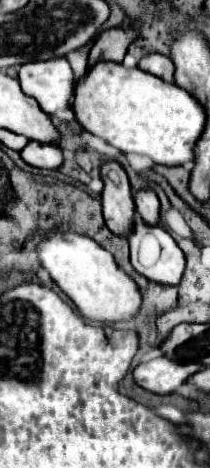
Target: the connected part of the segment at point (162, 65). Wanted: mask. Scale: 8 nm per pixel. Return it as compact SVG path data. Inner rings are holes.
M149 54L137 66L149 74L155 74L157 78L161 78L165 82L173 82L173 62L169 56Z

